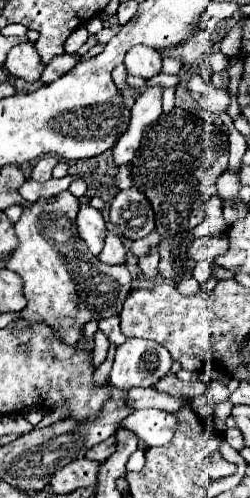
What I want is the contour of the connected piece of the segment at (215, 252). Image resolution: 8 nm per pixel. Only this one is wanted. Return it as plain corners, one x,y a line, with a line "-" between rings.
225,233
217,235
217,237
203,237
203,239
195,239
189,249
187,255
195,261
203,261
203,259
217,259
221,253
225,253
225,249
229,249
229,243
225,241

